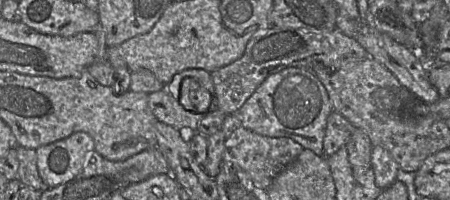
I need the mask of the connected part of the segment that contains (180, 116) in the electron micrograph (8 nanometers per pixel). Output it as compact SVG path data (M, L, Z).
M165 85L158 92L148 94L148 107L158 121L174 127L181 133L197 133L201 120L209 113L216 110L218 100L214 90L211 94L211 103L207 113L193 113L187 111L170 91L170 86Z

